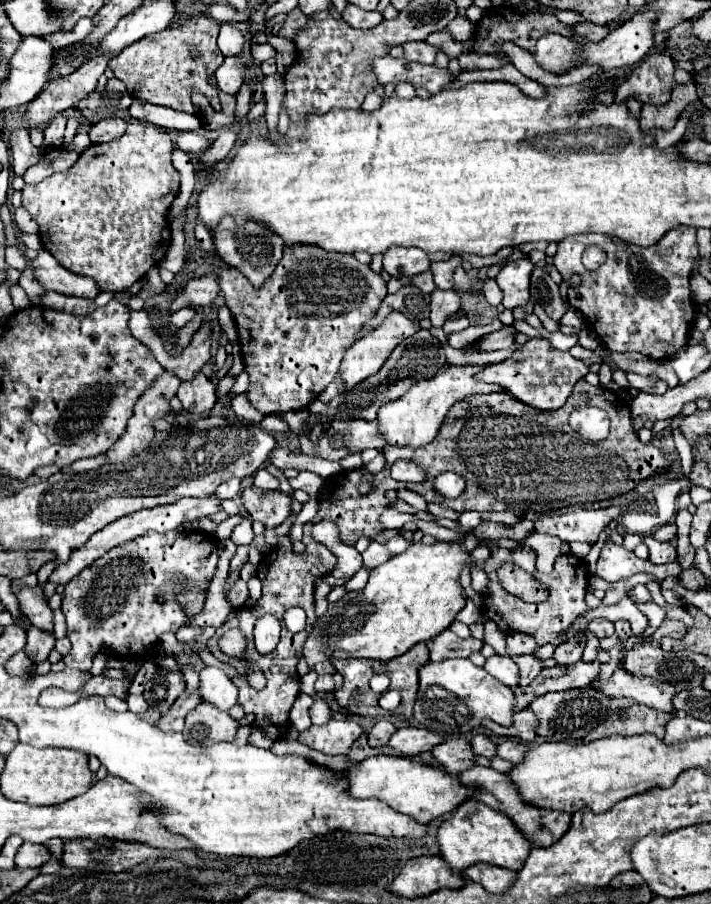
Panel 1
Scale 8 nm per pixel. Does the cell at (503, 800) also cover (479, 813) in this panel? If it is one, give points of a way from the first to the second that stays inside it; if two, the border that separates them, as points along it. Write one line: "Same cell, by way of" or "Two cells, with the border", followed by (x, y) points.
Two cells, with the border (473, 798), (506, 814), (516, 824), (519, 832), (522, 832), (523, 836), (526, 836), (526, 839), (533, 846)

